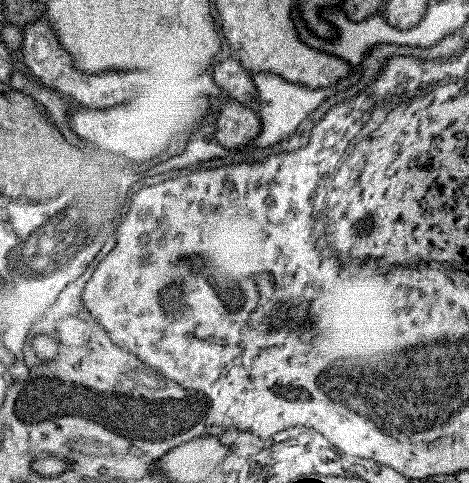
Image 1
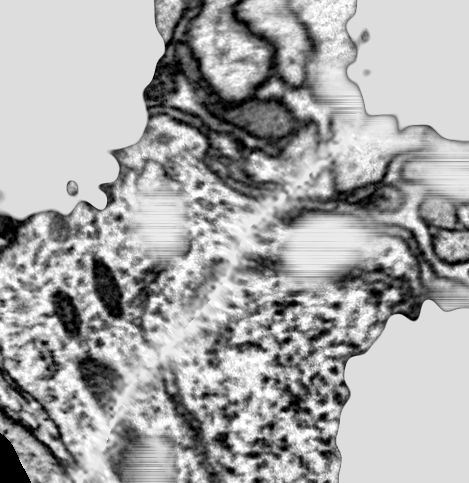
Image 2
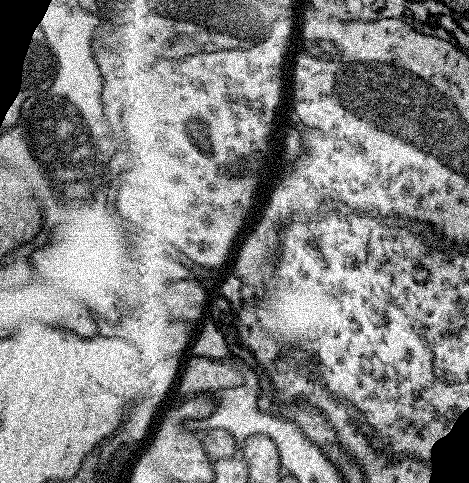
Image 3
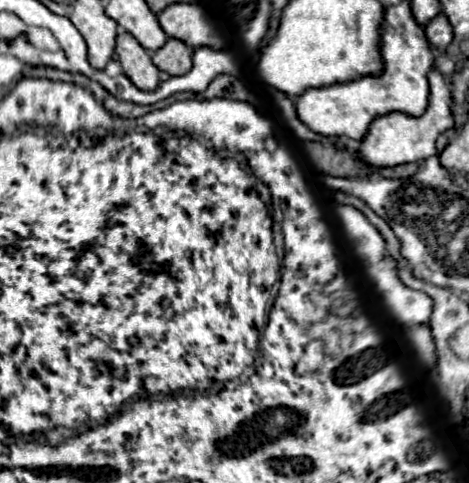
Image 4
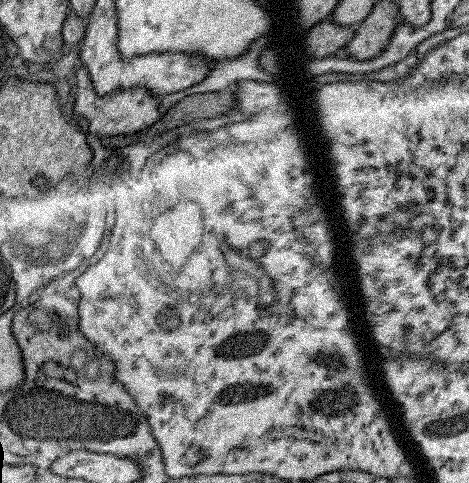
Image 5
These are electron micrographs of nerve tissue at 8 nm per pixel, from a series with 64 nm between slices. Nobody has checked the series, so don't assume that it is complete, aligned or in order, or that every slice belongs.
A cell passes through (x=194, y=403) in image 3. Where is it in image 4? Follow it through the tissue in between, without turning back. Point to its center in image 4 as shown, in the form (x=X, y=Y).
(x=191, y=24)

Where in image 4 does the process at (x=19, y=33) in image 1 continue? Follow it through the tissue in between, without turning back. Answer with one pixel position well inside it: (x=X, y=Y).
(x=439, y=31)

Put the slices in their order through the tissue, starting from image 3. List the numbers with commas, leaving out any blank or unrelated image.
3, 1, 2, 5, 4

